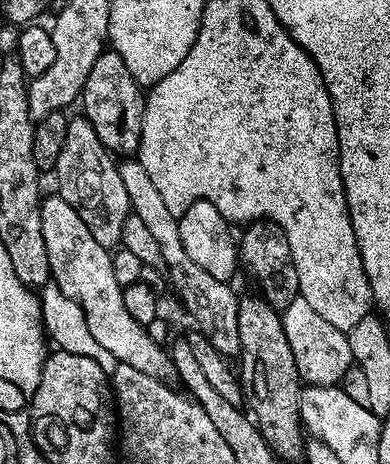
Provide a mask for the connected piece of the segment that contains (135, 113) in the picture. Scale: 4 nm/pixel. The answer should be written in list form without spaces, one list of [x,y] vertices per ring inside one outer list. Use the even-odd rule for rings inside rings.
[[[112,48],[101,51],[99,60],[95,60],[95,65],[91,67],[91,72],[87,76],[87,84],[81,89],[79,106],[82,106],[83,116],[95,128],[95,136],[99,136],[109,153],[114,156],[133,156],[140,151],[141,137],[143,136],[143,112],[145,111],[145,94],[143,88],[131,76],[127,64],[123,64],[123,56],[119,56]]]

